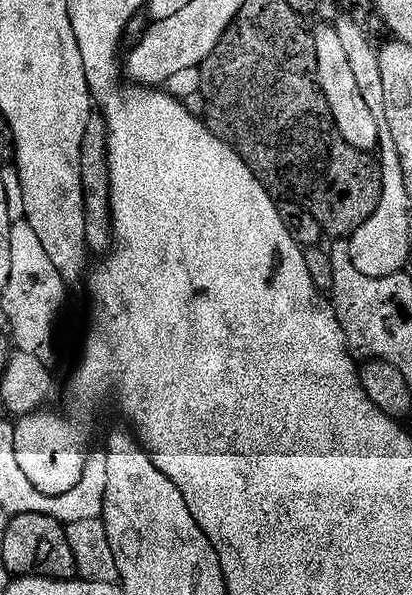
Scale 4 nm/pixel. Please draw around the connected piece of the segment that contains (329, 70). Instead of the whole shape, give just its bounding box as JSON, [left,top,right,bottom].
[314,25,381,152]

